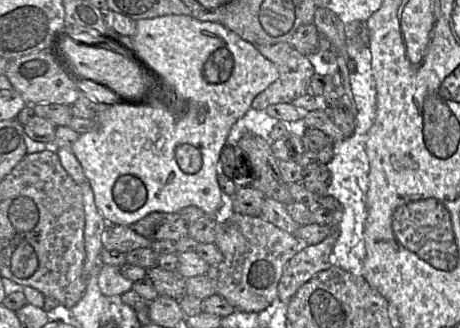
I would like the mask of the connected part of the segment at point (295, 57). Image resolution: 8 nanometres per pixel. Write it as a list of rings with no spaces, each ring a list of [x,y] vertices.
[[[289,42],[254,46],[266,59],[275,64],[279,77],[253,99],[253,109],[264,111],[270,105],[292,103],[306,94],[309,81],[315,74],[308,57],[295,50]]]

